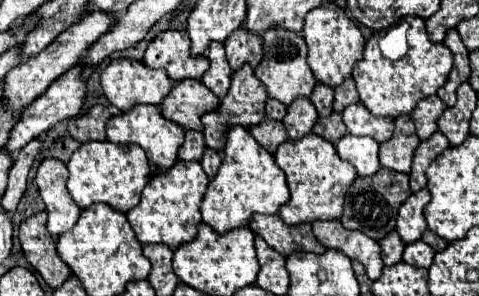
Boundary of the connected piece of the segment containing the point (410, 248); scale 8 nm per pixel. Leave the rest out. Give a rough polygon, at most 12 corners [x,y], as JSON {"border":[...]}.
{"border":[[424,241],[408,243],[404,261],[428,269],[434,249]]}

